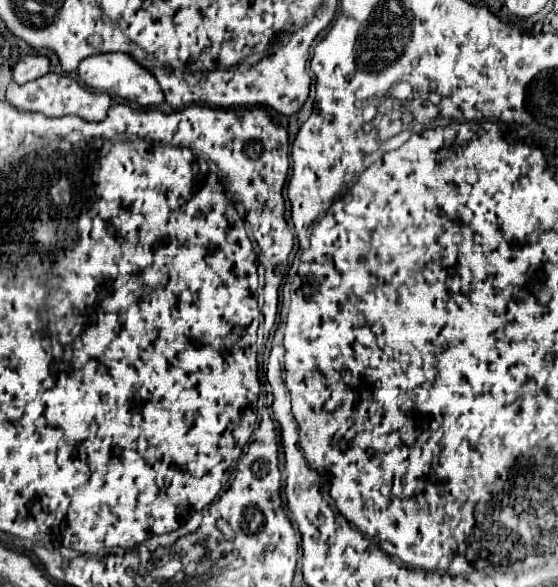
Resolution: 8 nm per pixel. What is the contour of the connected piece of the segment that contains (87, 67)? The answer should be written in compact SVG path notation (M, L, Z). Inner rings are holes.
M104 53L104 55L86 57L86 61L82 61L78 67L78 75L88 87L110 93L110 95L120 95L142 107L154 107L164 101L164 93L156 81L156 77L150 77L148 69L138 65L138 61L134 57L130 57L128 53Z

